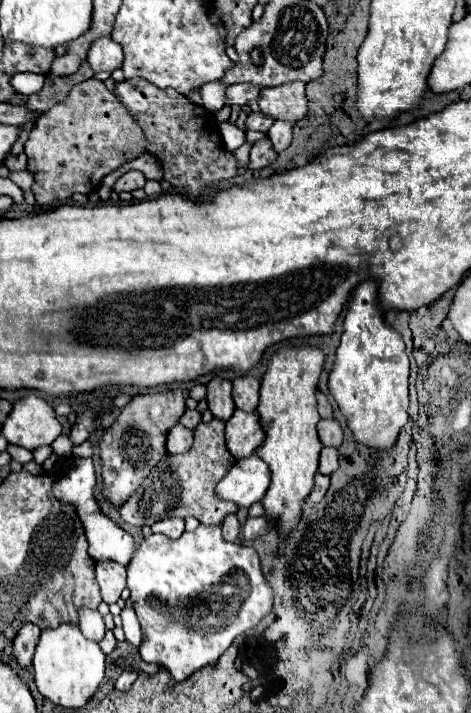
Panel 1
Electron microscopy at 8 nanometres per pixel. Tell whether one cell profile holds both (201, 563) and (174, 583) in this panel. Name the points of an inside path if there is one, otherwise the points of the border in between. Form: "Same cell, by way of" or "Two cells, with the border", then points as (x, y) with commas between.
Same cell, by way of (198, 555)

